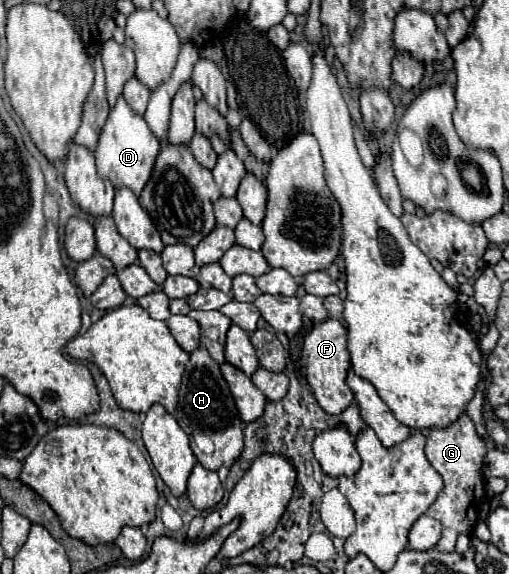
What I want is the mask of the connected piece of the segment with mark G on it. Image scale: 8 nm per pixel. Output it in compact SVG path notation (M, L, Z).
M463 415L459 421L449 425L447 429L429 431L425 441L425 455L433 469L443 477L443 489L437 495L435 503L429 507L427 515L439 519L443 525L443 535L437 543L439 551L455 551L455 541L459 533L471 533L477 521L477 513L481 503L485 501L485 479L479 469L485 459L485 441L477 437L473 421Z

